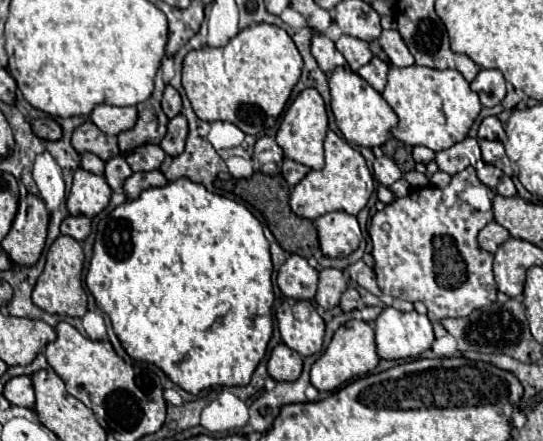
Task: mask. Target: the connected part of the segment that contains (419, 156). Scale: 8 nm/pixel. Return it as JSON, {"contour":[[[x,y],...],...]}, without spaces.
{"contour":[[[415,146],[413,148],[413,158],[415,162],[423,162],[423,164],[429,164],[433,158],[435,158],[435,152],[425,148],[425,146]]]}

